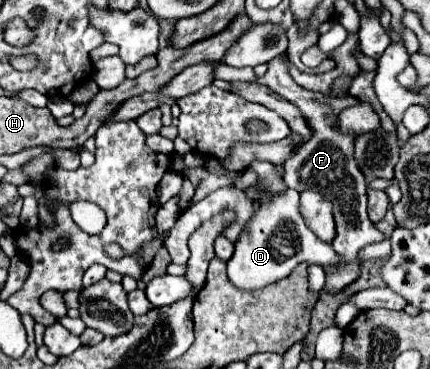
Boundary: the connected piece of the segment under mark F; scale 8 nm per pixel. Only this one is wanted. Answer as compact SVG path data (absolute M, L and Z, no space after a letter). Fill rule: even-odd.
M278 56L276 60L268 62L268 72L261 78L255 76L253 68L234 68L224 64L214 65L214 77L228 82L232 81L246 81L255 82L256 84L264 84L270 90L274 90L276 94L284 96L288 102L296 104L304 118L308 120L310 128L314 130L312 140L308 140L286 164L286 172L284 172L284 182L288 188L294 190L316 190L324 196L330 198L330 202L334 204L334 220L336 220L336 238L332 240L332 248L334 252L340 256L340 262L336 264L326 264L326 282L324 282L324 292L328 294L336 294L340 290L344 290L346 286L350 286L354 280L358 280L360 276L360 250L368 244L376 244L384 240L384 234L370 222L368 214L366 214L366 178L360 172L356 158L354 158L354 140L356 136L348 136L346 132L340 132L336 128L336 120L338 114L344 108L350 108L352 104L358 104L356 98L352 96L342 96L342 98L332 98L332 96L324 96L320 92L312 92L306 88L300 88L288 74L288 68L284 68L284 60L288 56ZM334 266L342 266L342 270L334 272Z

